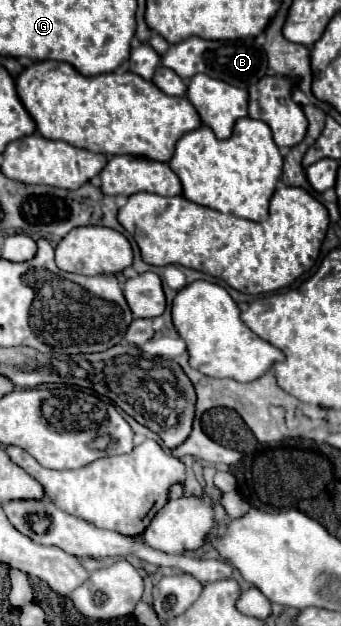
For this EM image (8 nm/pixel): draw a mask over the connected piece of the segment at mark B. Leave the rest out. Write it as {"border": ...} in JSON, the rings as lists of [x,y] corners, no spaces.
{"border":[[[191,36],[183,42],[173,44],[161,58],[165,68],[171,68],[177,72],[183,80],[189,80],[191,76],[203,72],[217,80],[227,80],[229,84],[235,84],[239,88],[249,88],[251,84],[259,82],[267,74],[267,56],[261,46],[257,46],[253,40],[235,40],[235,42],[213,42],[203,40],[197,36]]]}

